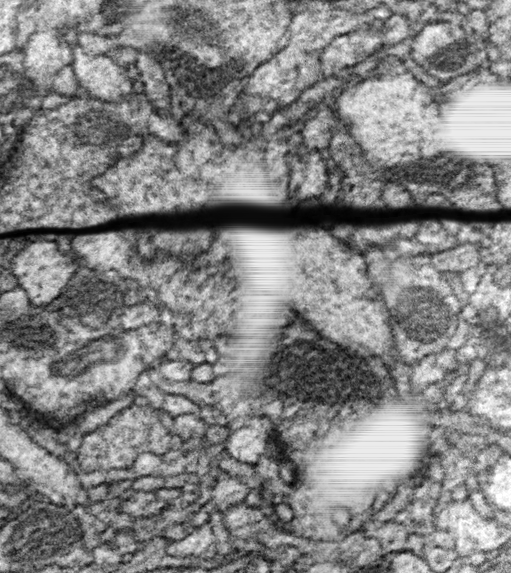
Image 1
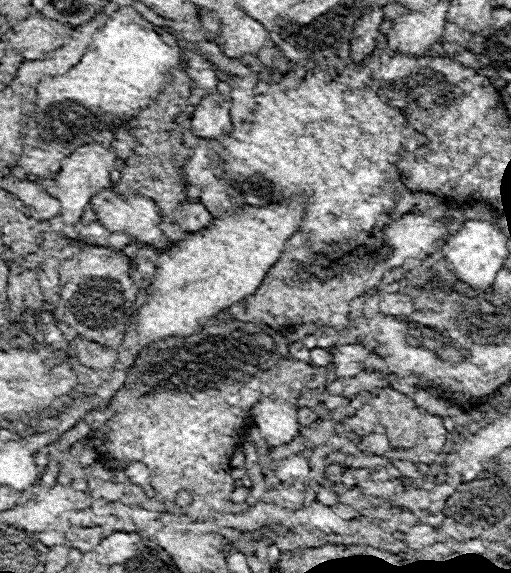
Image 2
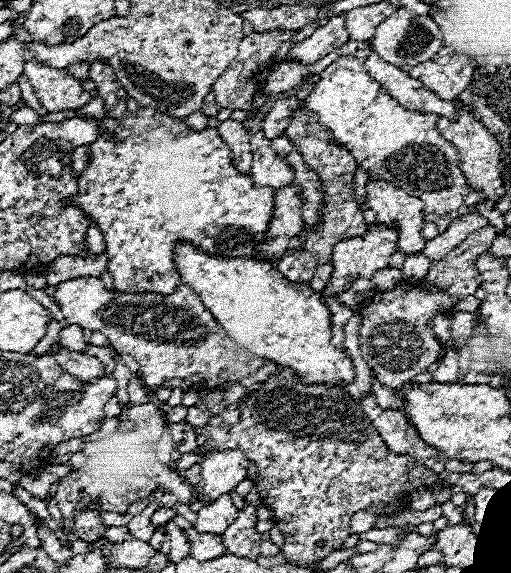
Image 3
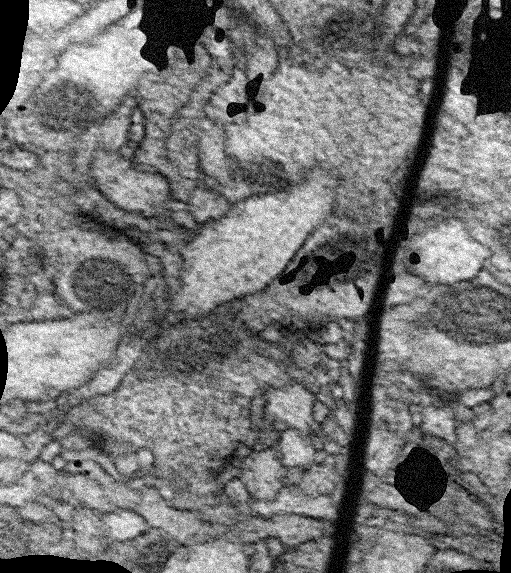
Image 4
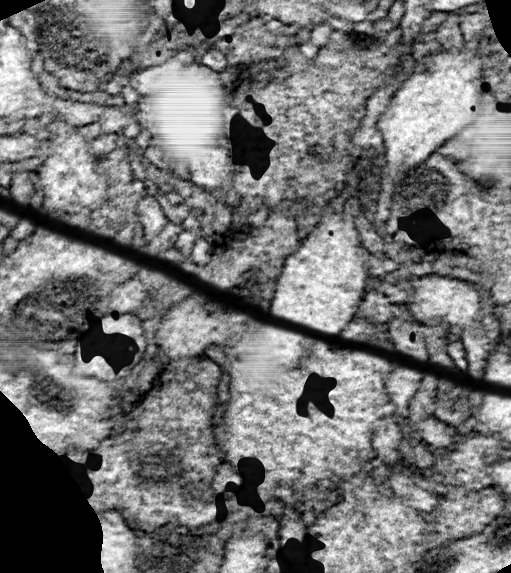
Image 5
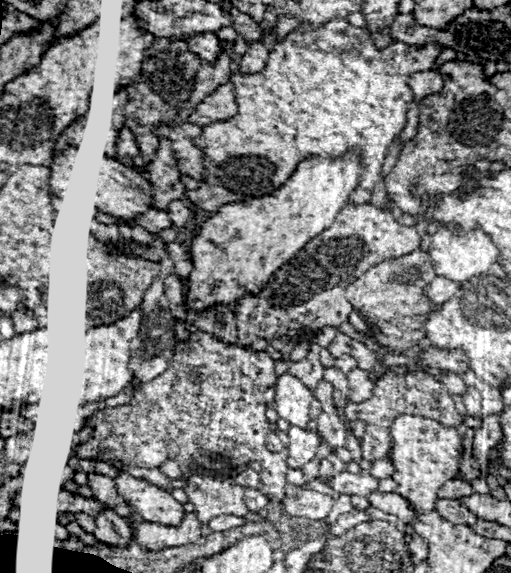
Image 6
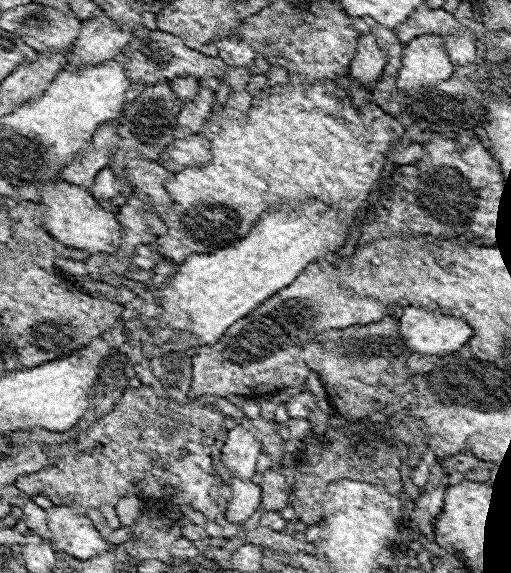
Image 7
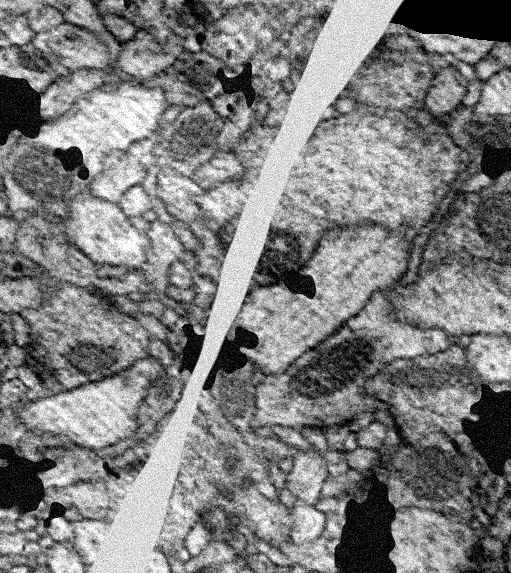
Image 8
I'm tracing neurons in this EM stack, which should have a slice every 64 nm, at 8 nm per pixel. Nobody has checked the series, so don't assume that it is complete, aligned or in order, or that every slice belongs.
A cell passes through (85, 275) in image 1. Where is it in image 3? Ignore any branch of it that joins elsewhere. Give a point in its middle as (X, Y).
(71, 338)

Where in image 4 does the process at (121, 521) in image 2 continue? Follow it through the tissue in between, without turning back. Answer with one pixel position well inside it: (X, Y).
(84, 489)

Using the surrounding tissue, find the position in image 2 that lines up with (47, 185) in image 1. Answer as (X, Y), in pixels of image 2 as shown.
(472, 145)

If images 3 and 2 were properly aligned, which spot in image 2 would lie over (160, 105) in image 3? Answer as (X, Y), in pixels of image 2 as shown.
(316, 47)

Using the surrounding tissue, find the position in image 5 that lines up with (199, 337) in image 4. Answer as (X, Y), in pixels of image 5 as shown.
(318, 184)

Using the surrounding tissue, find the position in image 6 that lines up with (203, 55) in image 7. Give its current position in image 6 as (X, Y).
(218, 6)

